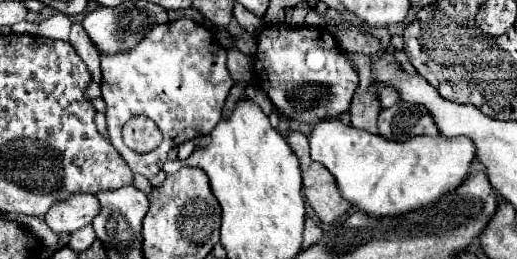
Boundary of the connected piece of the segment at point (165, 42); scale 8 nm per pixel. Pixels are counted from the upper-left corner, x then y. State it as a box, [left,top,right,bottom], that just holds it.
[101,19,233,177]

